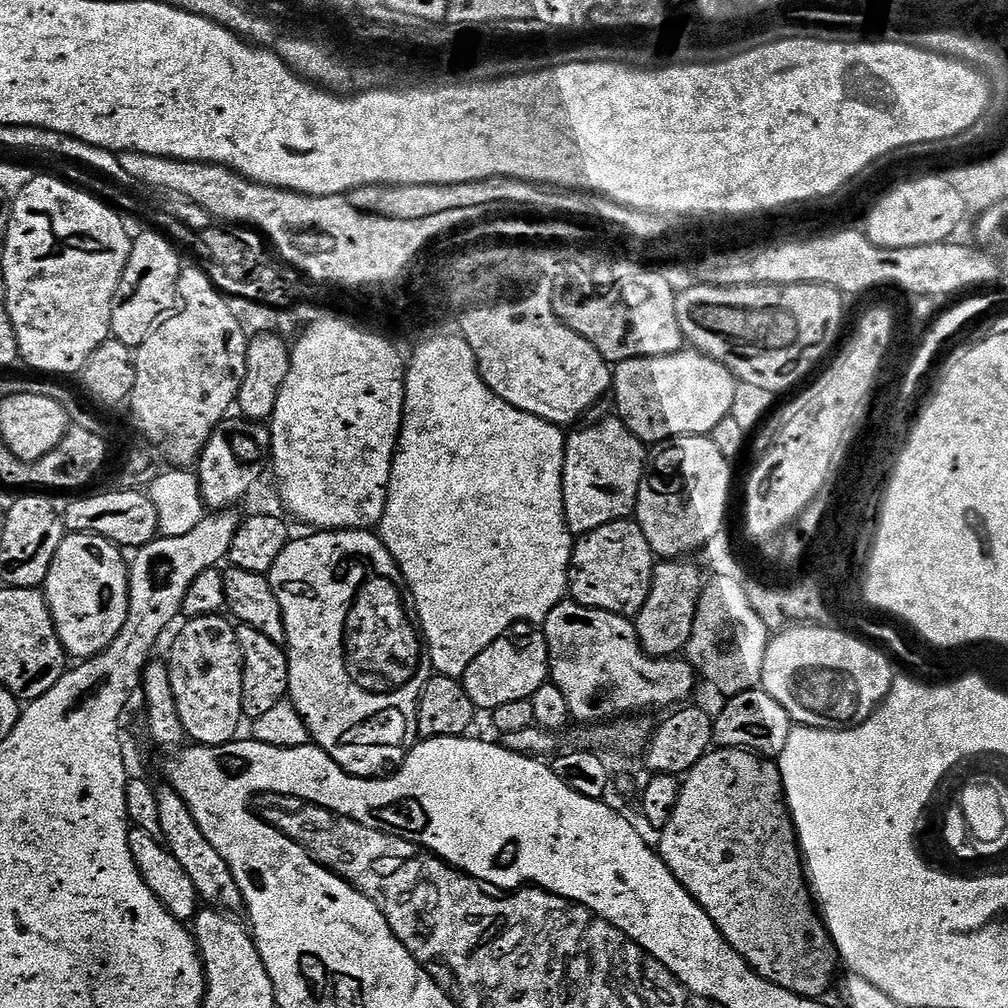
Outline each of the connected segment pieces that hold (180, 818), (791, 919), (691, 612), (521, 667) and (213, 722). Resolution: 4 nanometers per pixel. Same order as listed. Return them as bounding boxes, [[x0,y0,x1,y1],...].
[[156,787,244,913],[658,748,838,998],[635,558,702,658],[462,638,549,710],[166,614,244,748]]

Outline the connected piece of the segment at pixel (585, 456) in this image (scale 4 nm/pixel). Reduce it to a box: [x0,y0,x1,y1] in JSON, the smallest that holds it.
[564,420,646,534]

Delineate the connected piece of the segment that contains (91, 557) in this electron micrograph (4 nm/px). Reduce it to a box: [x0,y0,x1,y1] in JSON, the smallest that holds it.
[42,532,128,662]

